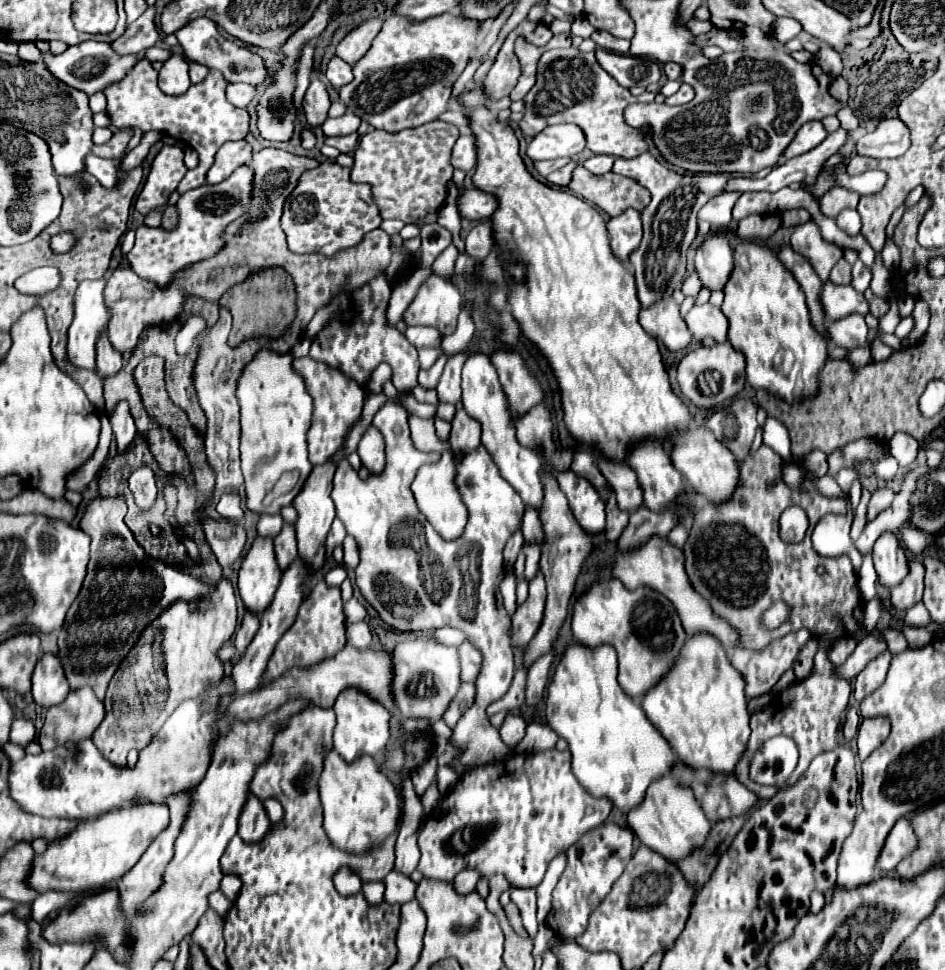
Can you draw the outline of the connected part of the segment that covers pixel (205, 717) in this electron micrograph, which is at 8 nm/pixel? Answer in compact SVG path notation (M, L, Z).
M223 677L219 685L213 685L209 691L207 701L183 701L175 713L167 719L163 729L153 737L151 745L147 745L137 761L135 769L127 767L115 767L107 759L101 757L97 747L93 745L91 739L81 741L81 743L69 743L63 747L55 747L53 751L41 751L39 755L25 755L21 761L11 765L9 771L9 793L13 801L25 809L27 813L39 815L39 817L67 817L67 819L91 819L93 815L101 811L113 811L119 807L127 807L139 801L153 801L153 803L163 803L167 795L179 793L179 791L189 791L201 783L201 777L205 777L205 771L211 763L211 747L213 739L219 735L219 729L213 723L213 711L217 707L217 701L221 693L229 693L233 683L229 683L229 677Z

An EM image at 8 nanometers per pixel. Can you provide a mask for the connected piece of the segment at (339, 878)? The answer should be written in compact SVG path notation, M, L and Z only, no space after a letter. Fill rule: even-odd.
M341 869L333 881L335 881L335 889L341 895L355 895L361 891L361 879L349 869Z

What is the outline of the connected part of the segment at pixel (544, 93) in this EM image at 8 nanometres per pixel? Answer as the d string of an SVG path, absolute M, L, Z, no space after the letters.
M575 47L569 49L549 49L541 55L537 65L537 83L525 95L525 113L519 127L525 137L535 137L541 129L555 123L575 123L583 129L587 137L587 149L593 153L613 155L613 157L637 157L647 151L643 133L633 129L623 119L623 109L631 103L649 103L657 93L645 91L633 97L629 89L617 85L601 65L597 65L595 53L583 53Z

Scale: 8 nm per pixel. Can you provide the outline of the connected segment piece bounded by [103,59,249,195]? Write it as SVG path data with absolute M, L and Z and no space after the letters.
M141 59L137 61L137 65L133 65L133 69L129 69L129 75L125 75L125 79L117 81L117 85L109 85L109 89L103 91L107 97L105 111L111 119L111 125L115 125L117 129L137 127L143 133L159 131L163 135L175 137L177 141L191 145L199 153L199 165L187 171L187 175L177 187L177 193L181 195L205 183L207 169L213 165L213 157L223 143L239 141L249 133L247 111L237 109L235 105L227 101L225 87L227 87L225 77L221 77L221 73L217 71L211 71L203 83L191 85L185 95L179 95L179 97L165 95L157 87L157 71L153 69L151 61Z

